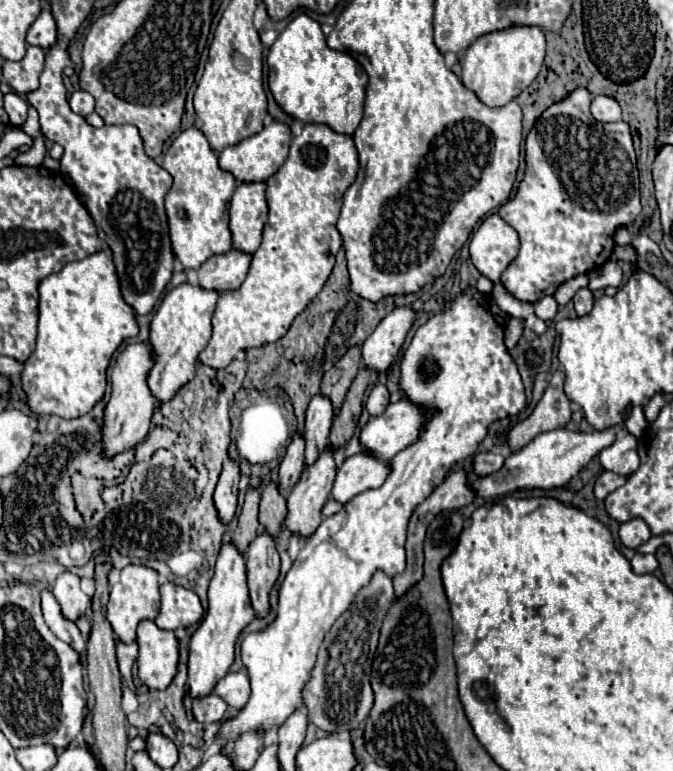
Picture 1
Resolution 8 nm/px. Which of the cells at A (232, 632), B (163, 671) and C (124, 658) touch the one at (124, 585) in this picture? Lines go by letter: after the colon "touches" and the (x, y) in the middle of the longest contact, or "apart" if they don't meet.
A: apart
B: touches (138, 625)
C: touches (125, 642)

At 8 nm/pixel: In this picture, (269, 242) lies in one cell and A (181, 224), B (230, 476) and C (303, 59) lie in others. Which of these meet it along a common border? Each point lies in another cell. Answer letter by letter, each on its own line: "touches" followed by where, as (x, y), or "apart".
A: apart
B: apart
C: touches (329, 127)

